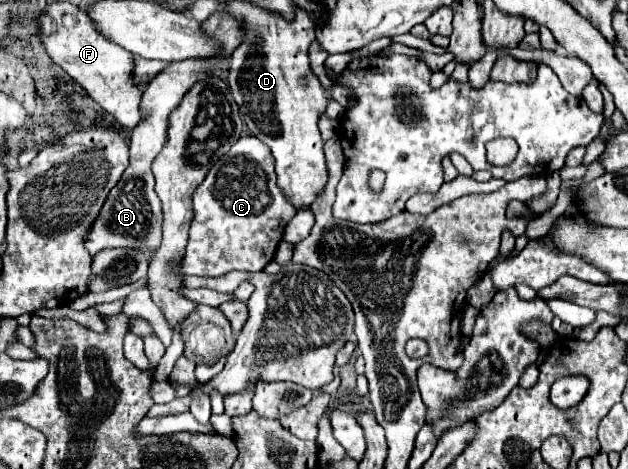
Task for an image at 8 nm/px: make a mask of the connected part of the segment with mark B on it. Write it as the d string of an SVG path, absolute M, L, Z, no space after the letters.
M219 56L219 60L211 60L211 64L203 64L197 60L187 60L183 64L171 64L165 72L161 72L143 92L143 102L141 108L145 112L145 120L139 122L139 126L135 130L131 130L131 146L129 146L129 166L123 172L119 184L109 192L107 202L103 204L93 228L91 228L91 236L87 238L87 248L91 250L91 254L95 256L95 252L103 250L103 248L151 248L155 250L159 246L159 236L161 236L161 204L159 198L155 194L155 178L151 176L151 164L155 160L155 156L161 152L163 142L165 142L165 132L167 132L167 116L171 114L171 108L175 108L175 104L179 104L179 100L185 96L187 88L191 88L191 84L195 84L195 80L199 80L201 74L205 74L211 66L215 66L217 62L221 62L223 56Z

